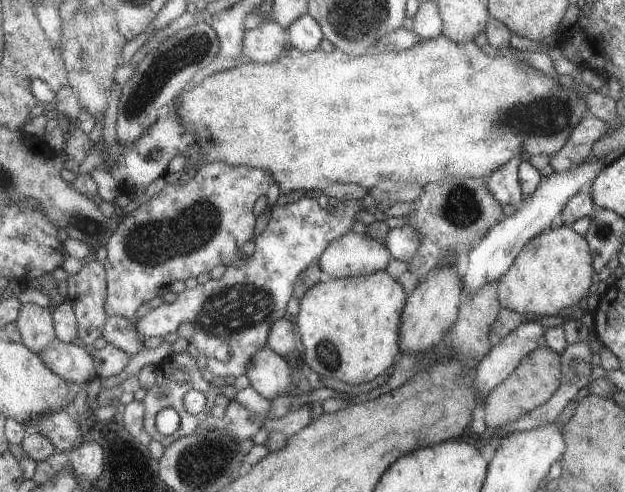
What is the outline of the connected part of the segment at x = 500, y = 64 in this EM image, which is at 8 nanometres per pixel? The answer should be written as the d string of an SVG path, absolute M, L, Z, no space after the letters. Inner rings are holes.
M443 34L437 38L421 40L409 49L401 52L375 52L354 56L338 50L324 52L317 48L310 52L302 52L291 48L285 51L279 59L271 63L247 61L236 68L209 76L205 80L198 80L191 89L185 90L182 98L182 114L186 125L192 130L200 132L200 156L203 155L207 164L225 162L232 166L247 166L268 170L273 173L273 181L280 187L282 193L291 191L317 191L325 189L331 184L357 184L367 189L377 185L381 179L392 179L398 182L419 182L425 185L434 181L445 181L448 177L485 178L505 165L515 156L521 156L523 151L533 156L535 154L551 157L557 153L569 139L574 129L590 114L588 106L578 95L577 83L569 89L563 89L558 79L547 77L532 66L517 59L509 48L503 48L494 55L486 55L475 42L455 44Z

